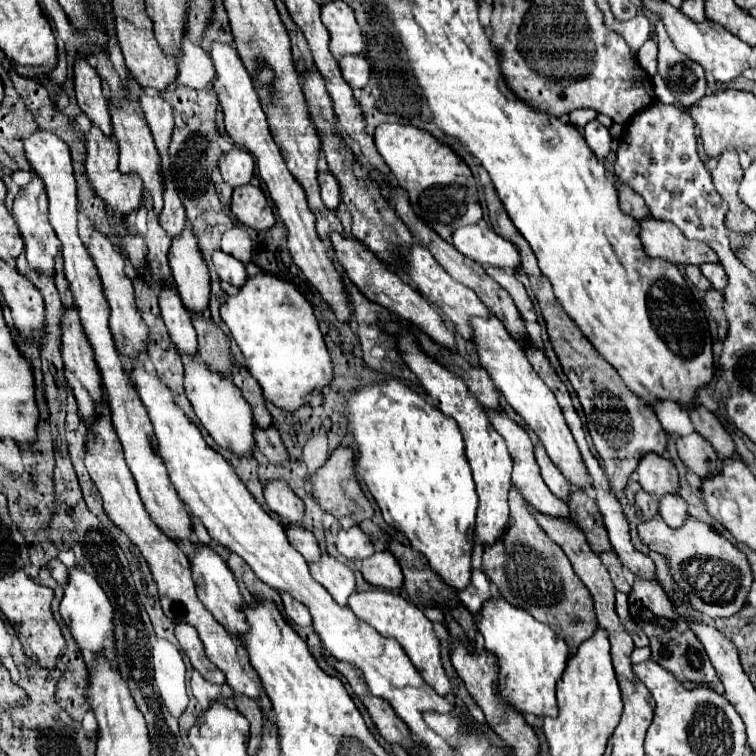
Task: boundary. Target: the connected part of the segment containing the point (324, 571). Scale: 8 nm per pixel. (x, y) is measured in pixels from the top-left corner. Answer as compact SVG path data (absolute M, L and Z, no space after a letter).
M324 554L318 564L312 564L310 572L340 606L346 606L350 594L356 592L352 570L328 554Z

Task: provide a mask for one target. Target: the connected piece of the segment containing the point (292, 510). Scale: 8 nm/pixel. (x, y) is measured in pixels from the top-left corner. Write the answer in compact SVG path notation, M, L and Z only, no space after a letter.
M274 480L266 486L264 498L268 508L288 524L300 524L304 518L304 502L288 488L284 480Z

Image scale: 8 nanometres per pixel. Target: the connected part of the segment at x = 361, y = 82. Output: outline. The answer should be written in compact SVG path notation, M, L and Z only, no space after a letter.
M348 56L340 60L340 70L350 88L364 88L370 80L370 64L364 56Z

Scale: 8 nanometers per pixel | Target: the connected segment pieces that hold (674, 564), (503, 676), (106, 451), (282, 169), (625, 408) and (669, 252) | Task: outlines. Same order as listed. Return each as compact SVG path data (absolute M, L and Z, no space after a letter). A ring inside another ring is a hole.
M660 516L638 524L640 540L668 562L674 584L684 592L694 610L710 616L732 616L740 612L750 592L752 572L746 556L722 534L700 520L686 520L680 528L670 528Z
M472 570L470 584L464 590L458 590L458 598L472 614L478 614L482 608L478 630L484 636L488 652L498 656L502 696L518 712L532 712L538 718L556 716L558 708L554 692L556 692L556 682L560 680L568 660L566 642L560 636L556 636L556 632L548 624L538 622L526 610L512 606L508 600L504 600L502 594L498 594L496 598L490 596L492 596L490 580L482 570ZM488 598L490 602L486 602Z
M106 400L102 402L98 412L100 412L100 416L98 416L98 420L92 426L92 436L88 436L88 442L86 442L86 450L88 450L88 454L86 454L86 468L88 468L90 476L92 476L98 492L104 498L106 514L112 518L112 522L120 530L124 530L128 534L128 538L138 546L138 550L142 552L142 556L150 564L152 576L154 576L156 586L158 586L158 594L160 594L160 602L162 602L164 614L174 624L190 624L190 626L194 626L198 630L198 636L200 636L200 640L204 644L208 660L214 662L224 672L226 682L228 682L228 686L232 688L234 694L258 700L260 686L258 686L258 682L254 682L250 672L242 666L242 662L238 658L238 648L234 644L234 638L226 632L224 626L220 626L216 622L214 614L210 610L206 610L206 606L196 596L196 588L194 588L192 574L190 574L190 562L188 562L186 554L146 514L144 504L140 502L136 484L132 482L132 474L130 474L130 470L128 470L128 466L124 462L120 440L116 438L116 432L112 428Z
M212 42L210 46L210 56L216 68L216 78L214 78L214 90L218 94L222 112L224 112L224 126L228 136L244 150L248 150L258 166L260 178L268 188L268 194L272 198L272 202L276 204L278 216L282 218L284 226L288 228L288 250L292 260L298 264L298 268L304 272L304 276L320 290L322 298L332 306L334 314L338 320L350 320L350 306L348 306L348 296L342 284L342 276L338 274L338 270L334 268L330 256L328 256L328 244L324 244L314 228L314 214L310 212L308 204L306 204L306 194L304 190L298 186L296 178L292 178L292 174L286 168L286 162L282 160L280 150L276 148L276 142L270 134L270 126L268 126L268 118L262 110L260 104L260 96L258 90L254 88L252 76L248 74L246 66L240 62L240 56L236 54L232 44L226 42Z
M546 278L538 282L538 306L546 320L550 344L562 364L564 374L568 376L576 396L586 414L586 426L592 436L594 448L600 454L604 464L604 472L610 482L612 494L624 490L628 476L636 470L638 460L648 454L664 454L666 450L666 432L662 430L652 406L648 406L638 394L628 390L616 370L594 350L594 346L586 340L580 328L568 318L568 314L558 304L552 286Z
M646 218L640 222L640 228L640 240L646 254L652 258L662 258L676 266L702 266L708 262L718 262L716 252L708 244L684 238L684 234L680 234L680 230L670 222Z

